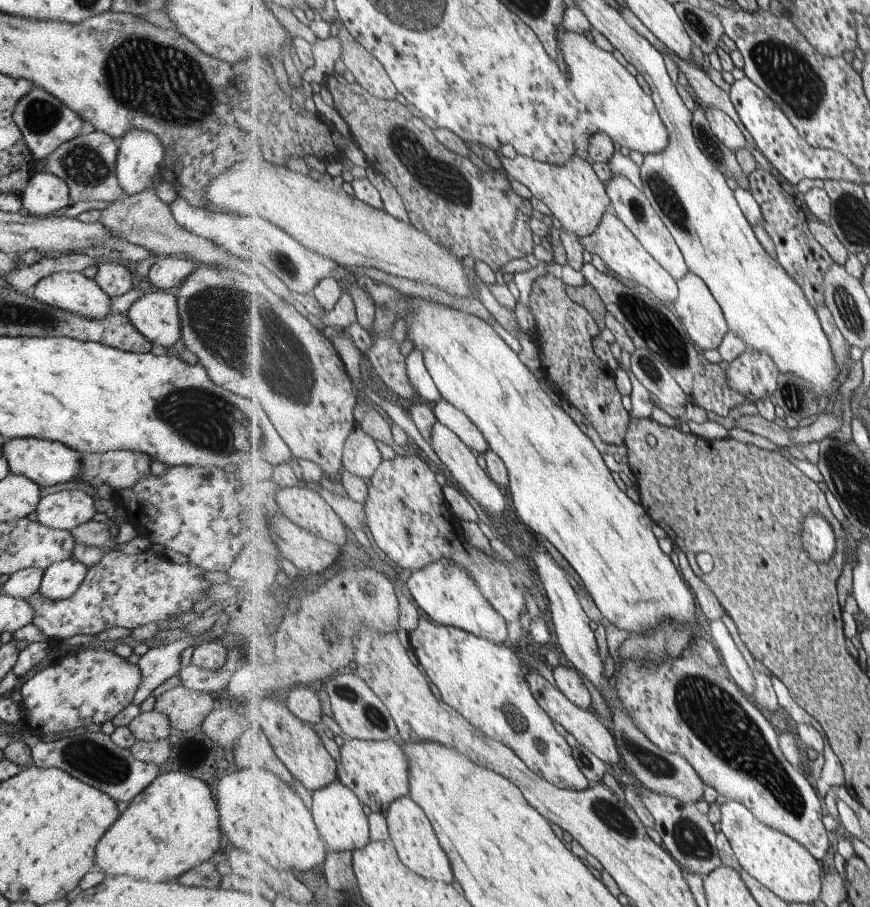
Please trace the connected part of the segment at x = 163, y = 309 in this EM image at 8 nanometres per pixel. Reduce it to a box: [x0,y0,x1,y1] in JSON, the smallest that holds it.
[126,289,180,348]

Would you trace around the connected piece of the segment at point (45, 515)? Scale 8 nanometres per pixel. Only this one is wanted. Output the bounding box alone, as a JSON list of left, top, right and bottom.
[34,490,96,531]

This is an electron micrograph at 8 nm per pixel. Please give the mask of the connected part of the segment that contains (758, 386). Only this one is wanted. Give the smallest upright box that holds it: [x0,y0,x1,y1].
[725,351,781,402]

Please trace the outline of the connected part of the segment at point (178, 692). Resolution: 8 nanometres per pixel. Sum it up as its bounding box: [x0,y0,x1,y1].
[154,685,219,731]

